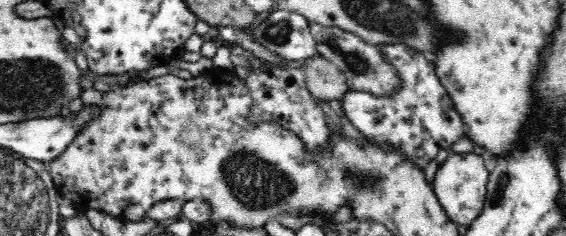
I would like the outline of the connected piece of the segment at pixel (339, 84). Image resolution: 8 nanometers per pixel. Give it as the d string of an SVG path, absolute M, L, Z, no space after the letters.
M319 54L304 58L300 70L306 87L318 100L340 100L344 91L349 89L344 73Z

